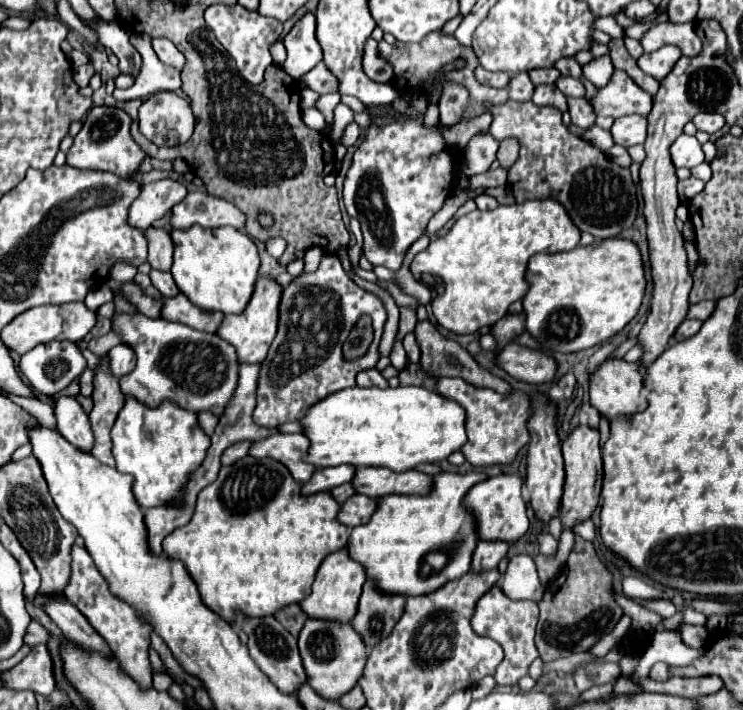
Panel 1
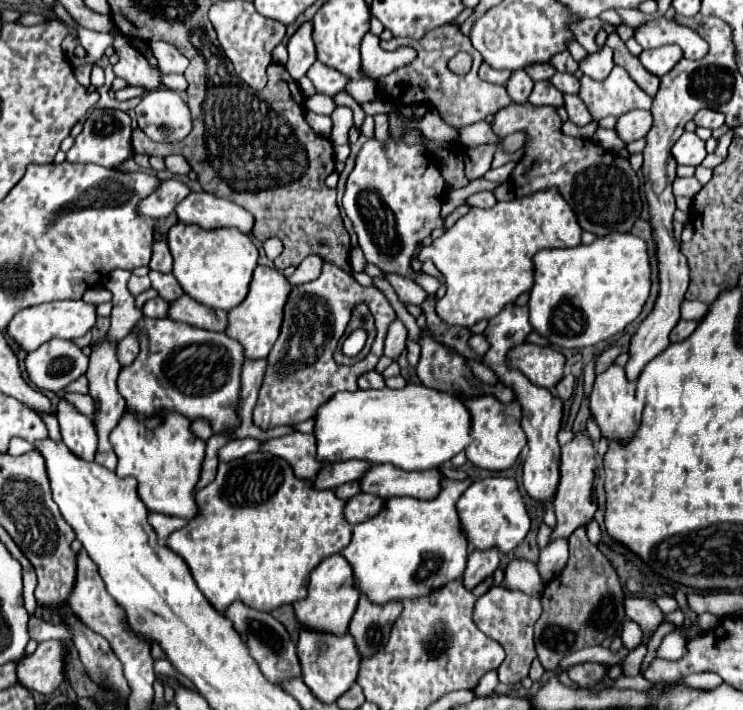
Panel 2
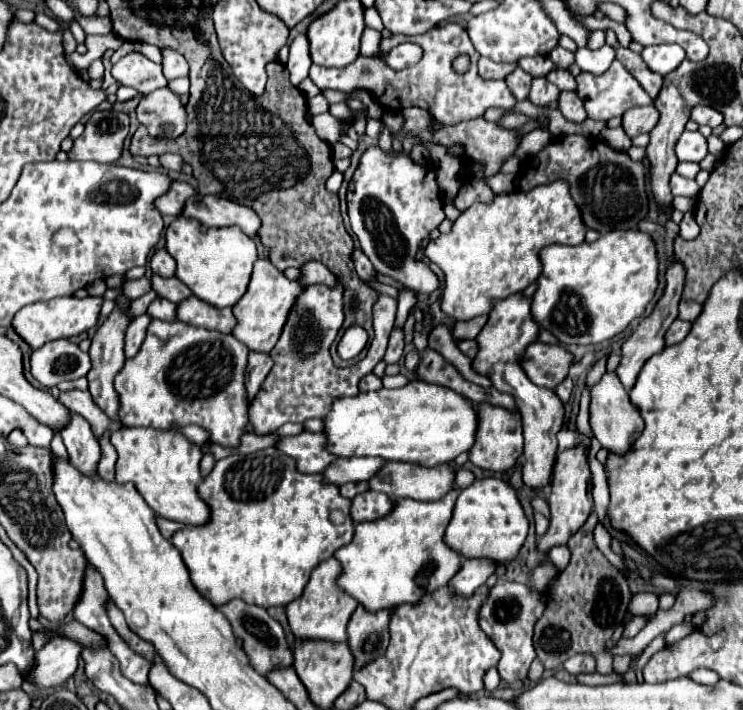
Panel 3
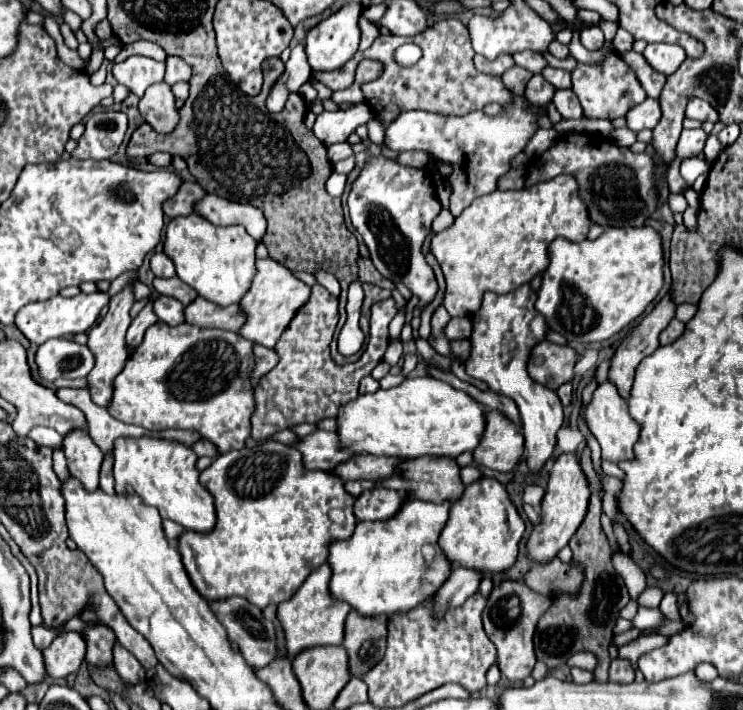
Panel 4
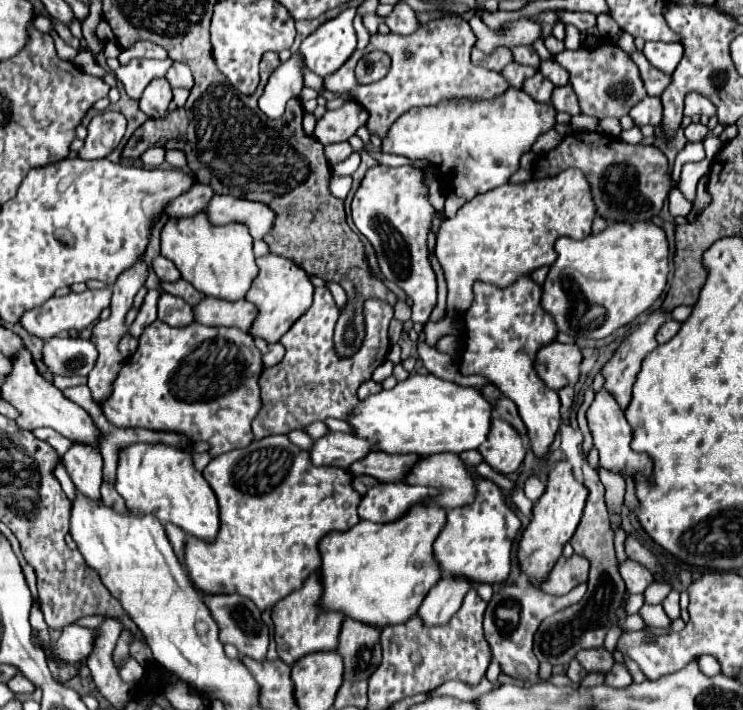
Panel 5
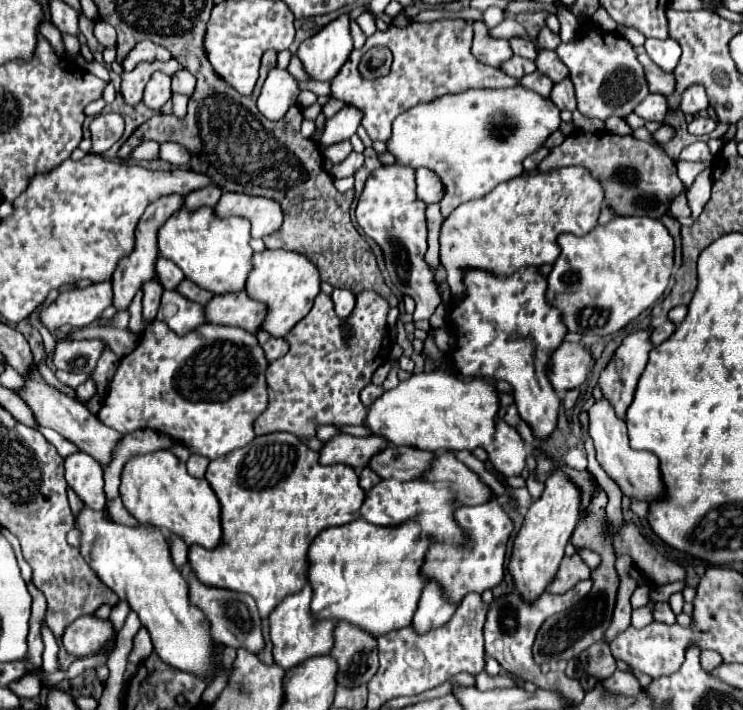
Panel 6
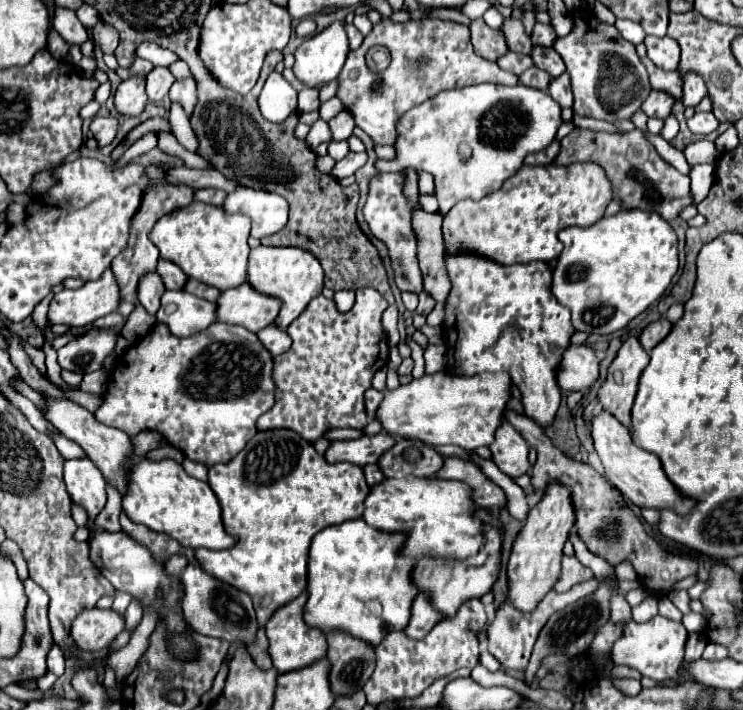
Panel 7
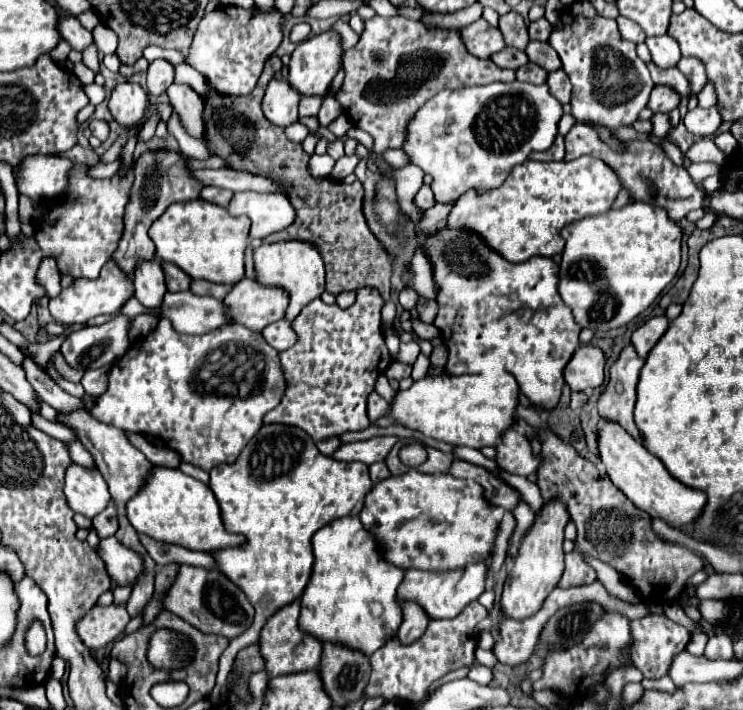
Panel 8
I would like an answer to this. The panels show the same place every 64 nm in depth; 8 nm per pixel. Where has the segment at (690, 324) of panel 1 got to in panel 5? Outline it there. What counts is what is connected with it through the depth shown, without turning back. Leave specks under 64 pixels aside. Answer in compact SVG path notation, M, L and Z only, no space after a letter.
M668 318L664 324L662 324L662 328L658 330L658 334L656 334L656 340L658 340L658 344L664 344L664 342L668 342L676 332L680 330L680 322L676 322L676 320L672 320L672 318Z

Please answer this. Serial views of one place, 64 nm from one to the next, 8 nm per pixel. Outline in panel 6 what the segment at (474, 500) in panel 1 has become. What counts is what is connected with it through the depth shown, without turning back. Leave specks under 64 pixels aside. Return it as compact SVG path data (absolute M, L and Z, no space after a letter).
M490 500L484 506L462 506L454 512L458 524L468 530L470 544L454 546L454 544L432 544L426 552L426 560L422 564L422 576L428 582L438 582L442 586L442 598L450 604L460 604L462 598L470 592L482 594L500 584L504 576L504 556L506 542L512 532L512 520L506 516L502 506L496 500Z

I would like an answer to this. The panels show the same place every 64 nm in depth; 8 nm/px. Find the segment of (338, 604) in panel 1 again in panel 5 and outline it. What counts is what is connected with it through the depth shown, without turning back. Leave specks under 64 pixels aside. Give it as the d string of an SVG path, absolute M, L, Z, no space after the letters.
M312 574L300 590L296 590L294 594L288 594L286 598L282 598L282 602L278 602L272 608L274 640L276 640L278 658L282 662L286 662L288 666L292 666L294 662L298 662L300 658L304 658L306 654L312 654L312 652L332 652L338 644L338 632L340 632L340 624L342 624L344 616L340 612L330 614L330 612L320 610L316 606L320 592L322 592L320 576Z

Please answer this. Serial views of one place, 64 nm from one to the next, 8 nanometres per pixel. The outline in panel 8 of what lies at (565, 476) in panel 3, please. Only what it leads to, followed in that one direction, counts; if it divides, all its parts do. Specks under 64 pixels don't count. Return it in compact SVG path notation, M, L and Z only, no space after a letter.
M550 500L544 504L540 514L536 516L534 526L524 536L524 540L518 546L518 556L514 558L512 572L508 580L504 582L504 592L500 598L500 610L502 616L522 620L534 616L540 608L544 598L556 588L562 572L564 572L564 526L568 524L568 512L566 506L560 500Z

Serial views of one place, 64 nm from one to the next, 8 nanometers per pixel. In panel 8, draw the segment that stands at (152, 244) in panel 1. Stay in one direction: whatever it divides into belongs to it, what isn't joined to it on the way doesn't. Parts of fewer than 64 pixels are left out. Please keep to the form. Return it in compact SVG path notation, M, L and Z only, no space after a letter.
M164 262L164 274L166 274L166 286L168 286L168 292L182 292L182 290L190 290L190 276L180 270L178 266L170 264L170 262Z

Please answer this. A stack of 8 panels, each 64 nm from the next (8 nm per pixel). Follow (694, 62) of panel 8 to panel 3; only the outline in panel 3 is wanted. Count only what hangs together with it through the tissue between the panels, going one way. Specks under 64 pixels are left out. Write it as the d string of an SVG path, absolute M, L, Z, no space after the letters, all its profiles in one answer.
M694 106L690 112L690 118L698 124L708 124L710 128L716 128L718 124L722 124L722 114L710 106Z

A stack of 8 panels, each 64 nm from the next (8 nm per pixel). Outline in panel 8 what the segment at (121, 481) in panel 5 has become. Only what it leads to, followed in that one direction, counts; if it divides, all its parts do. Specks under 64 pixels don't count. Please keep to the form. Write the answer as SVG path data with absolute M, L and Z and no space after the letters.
M156 466L140 494L126 504L126 510L130 524L138 534L146 534L158 542L176 544L188 550L212 552L230 546L242 546L246 542L242 534L230 534L224 528L214 492L206 484L182 474L178 468Z

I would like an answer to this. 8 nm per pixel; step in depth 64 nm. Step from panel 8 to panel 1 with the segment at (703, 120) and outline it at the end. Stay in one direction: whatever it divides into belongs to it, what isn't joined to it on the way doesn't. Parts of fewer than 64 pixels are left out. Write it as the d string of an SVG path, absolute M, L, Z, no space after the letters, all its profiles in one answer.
M682 134L670 148L670 156L676 168L694 168L704 162L702 144L696 140L696 136Z

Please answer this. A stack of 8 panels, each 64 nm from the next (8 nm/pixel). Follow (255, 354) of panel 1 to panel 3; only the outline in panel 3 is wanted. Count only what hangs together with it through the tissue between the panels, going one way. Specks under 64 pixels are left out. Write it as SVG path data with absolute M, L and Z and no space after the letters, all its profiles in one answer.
M258 258L254 264L250 286L246 294L240 298L240 302L234 306L234 316L238 318L238 324L232 330L232 334L250 350L270 352L282 334L282 326L286 324L290 310L298 300L298 294L302 294L302 288L304 286L300 282L288 280L284 272L278 270L272 262L268 262L266 258Z

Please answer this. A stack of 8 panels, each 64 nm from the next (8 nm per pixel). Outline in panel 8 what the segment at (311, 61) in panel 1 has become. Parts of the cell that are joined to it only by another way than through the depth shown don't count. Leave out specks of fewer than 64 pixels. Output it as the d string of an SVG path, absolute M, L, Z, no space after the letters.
M272 80L266 88L266 96L262 100L262 108L266 118L276 126L290 126L298 122L298 100L300 94L288 86L284 80Z

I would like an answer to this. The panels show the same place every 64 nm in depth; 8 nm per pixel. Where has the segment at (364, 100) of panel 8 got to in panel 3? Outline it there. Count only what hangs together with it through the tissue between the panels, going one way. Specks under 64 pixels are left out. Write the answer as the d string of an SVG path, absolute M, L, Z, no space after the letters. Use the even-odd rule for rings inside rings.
M446 22L440 26L434 26L434 30L428 30L426 34L406 38L406 36L390 36L382 38L380 42L380 54L390 52L394 46L402 42L416 42L422 46L424 56L416 66L404 68L404 70L392 70L382 56L358 56L350 66L346 68L322 68L322 66L312 66L310 68L310 78L318 88L330 88L330 90L340 90L340 92L350 92L352 88L364 88L368 90L376 102L386 108L384 112L402 112L406 108L422 108L428 110L438 122L442 124L456 124L462 120L472 120L484 114L488 106L502 106L502 108L512 108L516 104L516 98L510 94L508 86L504 80L484 80L478 74L476 62L480 54L474 50L466 30L456 24L456 22ZM466 54L470 56L470 68L468 72L456 72L452 68L452 62L460 56Z

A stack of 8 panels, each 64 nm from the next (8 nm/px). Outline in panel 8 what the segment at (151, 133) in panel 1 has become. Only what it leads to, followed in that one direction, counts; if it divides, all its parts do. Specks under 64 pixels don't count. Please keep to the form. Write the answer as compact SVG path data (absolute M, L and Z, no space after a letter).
M154 60L146 72L148 92L158 96L174 82L174 64L168 60Z

